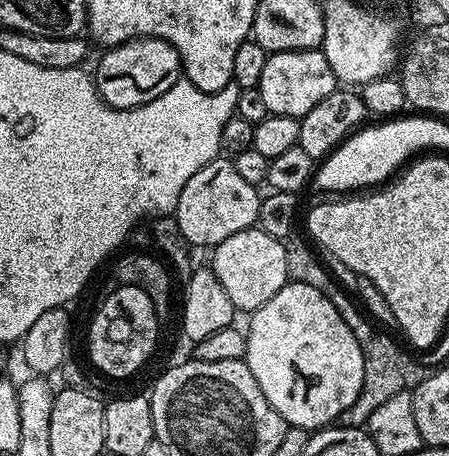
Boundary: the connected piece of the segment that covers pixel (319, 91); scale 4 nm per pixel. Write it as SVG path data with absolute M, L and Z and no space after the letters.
M319 48L289 50L268 55L258 89L270 115L302 118L317 106L317 102L337 91L337 81L333 66L329 66L329 58L325 58Z

